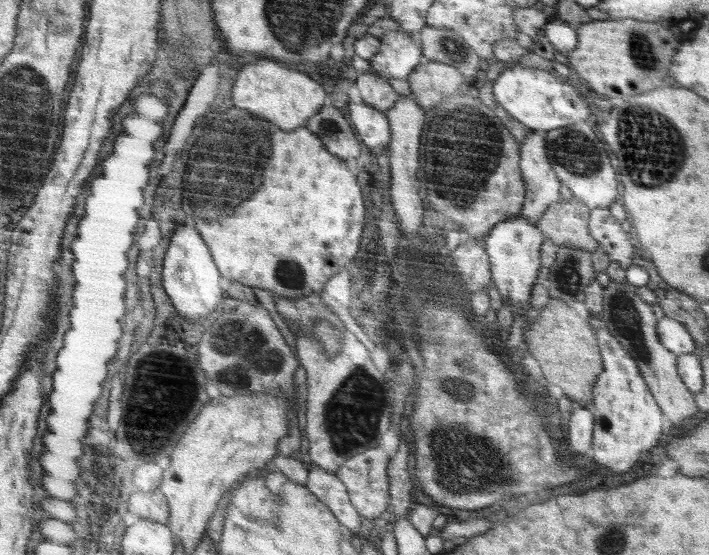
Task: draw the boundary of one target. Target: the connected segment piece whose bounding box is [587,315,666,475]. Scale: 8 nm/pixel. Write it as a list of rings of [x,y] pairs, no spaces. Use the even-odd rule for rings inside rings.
[[[590,315],[589,320],[598,334],[604,364],[604,371],[592,388],[592,403],[587,406],[593,414],[593,438],[589,453],[596,464],[608,468],[612,474],[623,475],[638,462],[642,452],[648,452],[658,444],[662,424],[666,424],[666,420],[642,379],[638,365],[616,337],[608,332],[608,324],[601,320],[601,315]]]

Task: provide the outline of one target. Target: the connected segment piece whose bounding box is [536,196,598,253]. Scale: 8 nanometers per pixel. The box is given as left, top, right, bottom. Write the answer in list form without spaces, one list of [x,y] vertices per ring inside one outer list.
[[[573,196],[568,201],[560,200],[560,202],[553,204],[552,207],[548,207],[547,212],[541,216],[536,226],[548,239],[554,241],[559,246],[562,244],[571,244],[571,246],[593,253],[598,244],[589,233],[589,212],[590,209],[581,200]]]

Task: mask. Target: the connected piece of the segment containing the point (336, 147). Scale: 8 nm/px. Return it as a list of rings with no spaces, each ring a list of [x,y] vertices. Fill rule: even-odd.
[[[329,102],[308,119],[306,128],[311,129],[327,148],[342,160],[358,158],[361,153],[360,140],[350,119]]]

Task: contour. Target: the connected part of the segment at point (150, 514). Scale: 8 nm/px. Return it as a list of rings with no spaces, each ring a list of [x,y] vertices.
[[[134,489],[127,501],[132,506],[130,512],[140,514],[140,518],[148,518],[148,520],[154,520],[160,524],[167,524],[169,506],[167,498],[160,490],[144,492]]]

